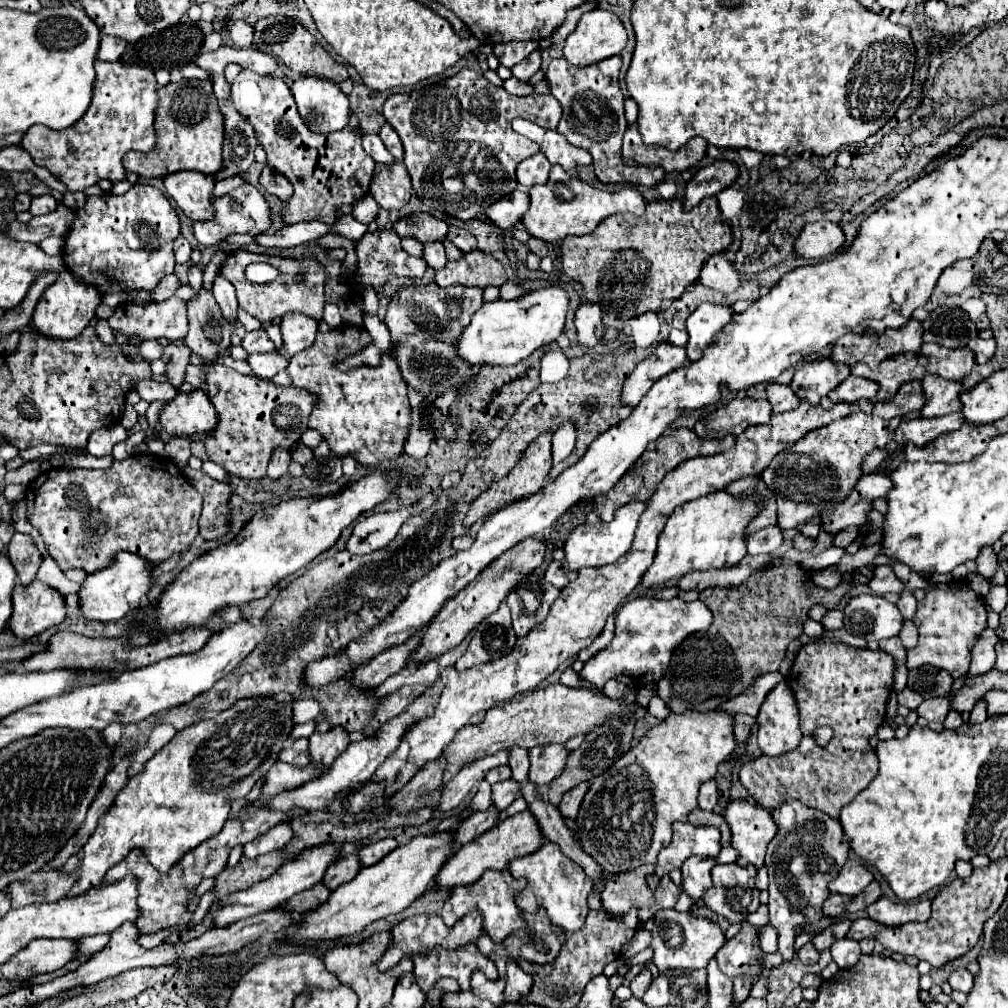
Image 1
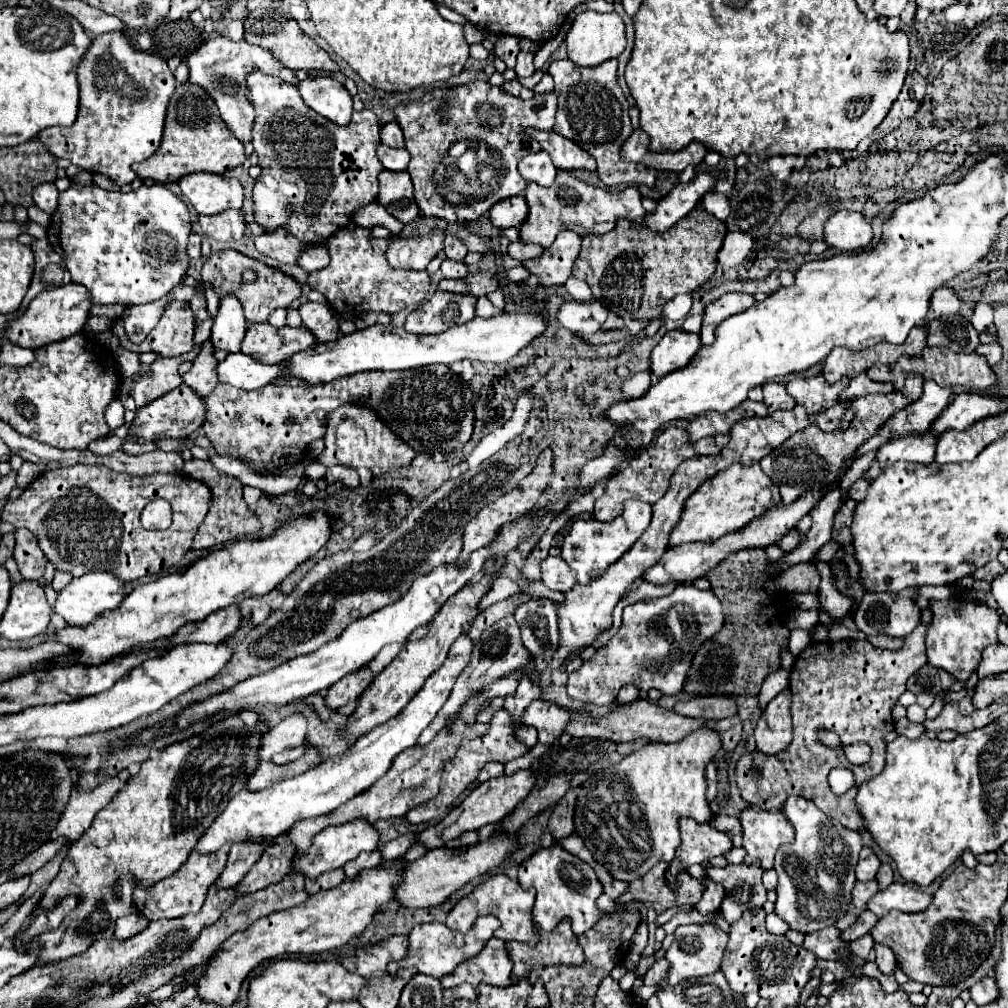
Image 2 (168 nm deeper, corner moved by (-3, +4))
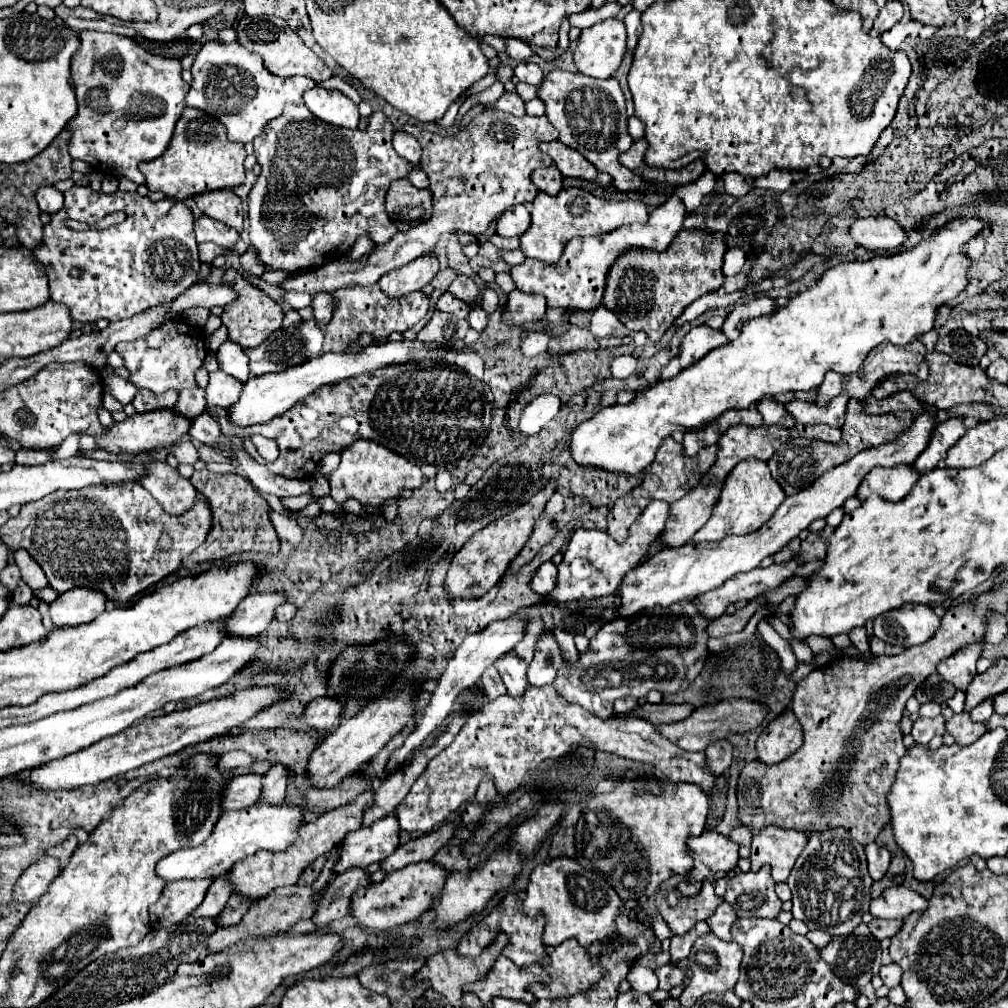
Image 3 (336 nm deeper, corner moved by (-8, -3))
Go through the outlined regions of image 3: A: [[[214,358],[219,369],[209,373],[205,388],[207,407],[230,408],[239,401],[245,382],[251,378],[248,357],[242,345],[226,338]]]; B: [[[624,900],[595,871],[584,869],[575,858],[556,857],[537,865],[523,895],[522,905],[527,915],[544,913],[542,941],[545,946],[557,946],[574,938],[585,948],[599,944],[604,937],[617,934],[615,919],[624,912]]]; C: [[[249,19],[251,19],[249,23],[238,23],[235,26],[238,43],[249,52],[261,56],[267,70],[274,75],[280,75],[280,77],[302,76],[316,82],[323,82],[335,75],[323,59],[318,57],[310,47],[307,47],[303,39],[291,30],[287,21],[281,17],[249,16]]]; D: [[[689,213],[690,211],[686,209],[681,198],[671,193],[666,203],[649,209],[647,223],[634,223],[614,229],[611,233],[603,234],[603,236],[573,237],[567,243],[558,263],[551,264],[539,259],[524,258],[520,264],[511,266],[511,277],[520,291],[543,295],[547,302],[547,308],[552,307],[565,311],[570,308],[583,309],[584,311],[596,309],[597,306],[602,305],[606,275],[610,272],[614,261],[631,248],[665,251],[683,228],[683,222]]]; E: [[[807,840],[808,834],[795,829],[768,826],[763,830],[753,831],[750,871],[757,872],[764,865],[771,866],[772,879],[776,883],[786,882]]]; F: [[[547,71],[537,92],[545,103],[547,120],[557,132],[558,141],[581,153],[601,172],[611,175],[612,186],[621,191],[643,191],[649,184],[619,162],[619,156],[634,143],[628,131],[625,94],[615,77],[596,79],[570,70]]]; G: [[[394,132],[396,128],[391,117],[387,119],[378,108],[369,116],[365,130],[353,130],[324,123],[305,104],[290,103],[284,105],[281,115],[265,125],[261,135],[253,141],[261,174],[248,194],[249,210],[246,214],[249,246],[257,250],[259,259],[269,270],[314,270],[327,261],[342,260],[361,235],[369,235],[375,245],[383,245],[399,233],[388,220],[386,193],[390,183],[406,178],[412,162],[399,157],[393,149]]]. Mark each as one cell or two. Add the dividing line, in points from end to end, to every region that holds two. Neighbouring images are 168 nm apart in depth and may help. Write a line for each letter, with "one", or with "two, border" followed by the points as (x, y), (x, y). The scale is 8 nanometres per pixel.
A: two, border (219, 369), (222, 369), (243, 384)
B: one
C: one
D: one
E: one
F: one
G: one

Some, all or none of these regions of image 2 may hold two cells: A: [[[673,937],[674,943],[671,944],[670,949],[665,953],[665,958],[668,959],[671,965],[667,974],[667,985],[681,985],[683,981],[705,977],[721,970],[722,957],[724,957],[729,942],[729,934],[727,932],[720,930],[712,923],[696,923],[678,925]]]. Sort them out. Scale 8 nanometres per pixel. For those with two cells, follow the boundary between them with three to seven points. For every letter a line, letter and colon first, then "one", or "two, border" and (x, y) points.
A: one

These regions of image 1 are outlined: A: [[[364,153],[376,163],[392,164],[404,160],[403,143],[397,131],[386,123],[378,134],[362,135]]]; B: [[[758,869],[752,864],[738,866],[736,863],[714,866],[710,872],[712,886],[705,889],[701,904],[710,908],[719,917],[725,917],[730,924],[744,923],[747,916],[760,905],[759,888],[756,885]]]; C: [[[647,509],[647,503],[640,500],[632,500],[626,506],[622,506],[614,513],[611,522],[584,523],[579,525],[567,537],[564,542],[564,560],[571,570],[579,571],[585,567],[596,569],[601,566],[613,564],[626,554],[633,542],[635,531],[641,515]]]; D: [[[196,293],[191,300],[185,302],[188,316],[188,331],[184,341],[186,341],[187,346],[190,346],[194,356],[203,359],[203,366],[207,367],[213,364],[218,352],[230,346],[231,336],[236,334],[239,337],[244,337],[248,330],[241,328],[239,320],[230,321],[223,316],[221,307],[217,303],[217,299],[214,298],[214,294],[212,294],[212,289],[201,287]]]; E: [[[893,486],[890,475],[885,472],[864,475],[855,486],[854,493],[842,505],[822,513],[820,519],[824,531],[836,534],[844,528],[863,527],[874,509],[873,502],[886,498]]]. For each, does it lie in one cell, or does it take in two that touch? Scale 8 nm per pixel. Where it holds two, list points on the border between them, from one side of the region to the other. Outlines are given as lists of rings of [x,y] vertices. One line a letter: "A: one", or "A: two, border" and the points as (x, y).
A: two, border (378, 134), (385, 149), (395, 160)
B: one
C: one
D: one
E: one

